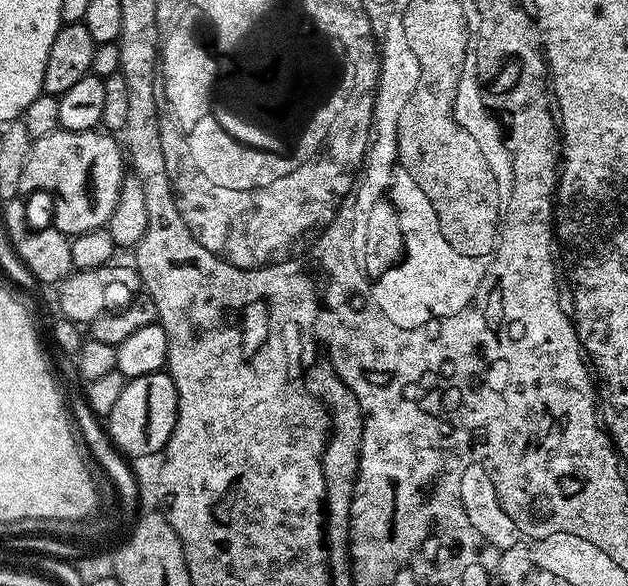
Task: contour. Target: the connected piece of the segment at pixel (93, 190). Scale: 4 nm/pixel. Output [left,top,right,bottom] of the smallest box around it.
[17,127,127,235]

